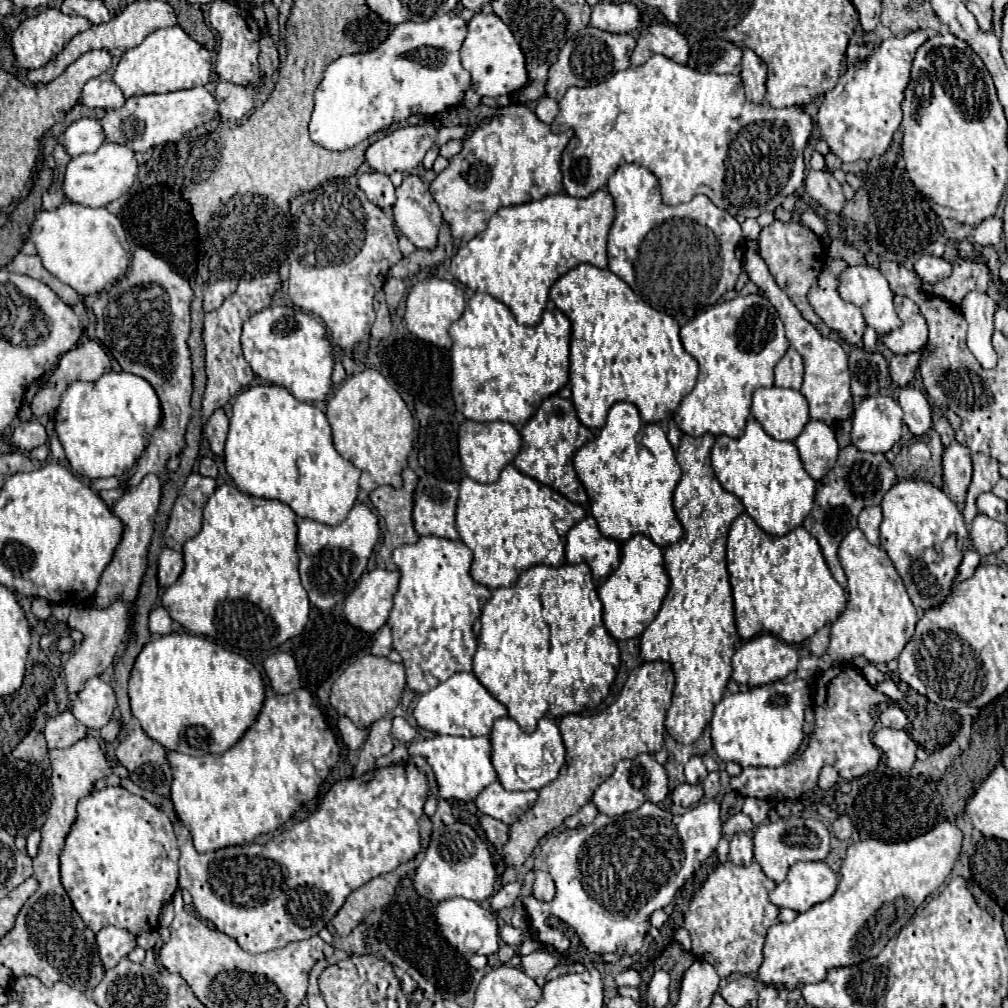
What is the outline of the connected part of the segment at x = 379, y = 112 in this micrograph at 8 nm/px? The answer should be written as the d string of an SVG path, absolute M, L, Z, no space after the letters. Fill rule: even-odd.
M450 11L442 17L434 17L424 23L400 23L376 49L338 57L326 67L324 79L314 93L310 139L324 149L346 151L352 149L356 143L368 139L378 129L390 127L392 123L404 121L412 115L438 115L446 109L456 107L464 99L466 89L470 87L470 73L460 65L460 49L466 35L466 23L454 11Z

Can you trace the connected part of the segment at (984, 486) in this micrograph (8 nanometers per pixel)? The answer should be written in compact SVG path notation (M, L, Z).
M974 453L972 455L972 463L974 463L974 475L972 475L972 483L966 495L966 509L964 509L964 521L970 527L974 517L978 515L976 509L976 497L980 493L992 491L992 487L996 485L996 481L1000 479L998 475L998 461L984 455L984 453Z

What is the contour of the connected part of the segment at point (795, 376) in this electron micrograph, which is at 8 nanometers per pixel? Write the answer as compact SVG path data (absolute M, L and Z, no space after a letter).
M788 347L786 355L774 367L774 385L788 387L788 389L800 389L802 377L804 377L802 357L792 347Z

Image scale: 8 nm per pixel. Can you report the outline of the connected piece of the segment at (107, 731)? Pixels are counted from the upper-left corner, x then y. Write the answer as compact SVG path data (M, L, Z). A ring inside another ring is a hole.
M112 717L112 719L110 719L110 723L108 723L106 727L102 727L102 729L100 729L100 735L102 735L106 741L114 741L114 739L120 735L120 731L122 731L120 721L118 721L116 717Z

